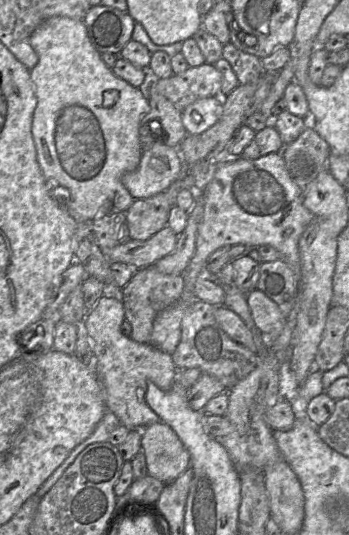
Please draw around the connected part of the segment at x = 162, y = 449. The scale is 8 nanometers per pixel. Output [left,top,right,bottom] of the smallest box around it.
[141,421,190,484]

